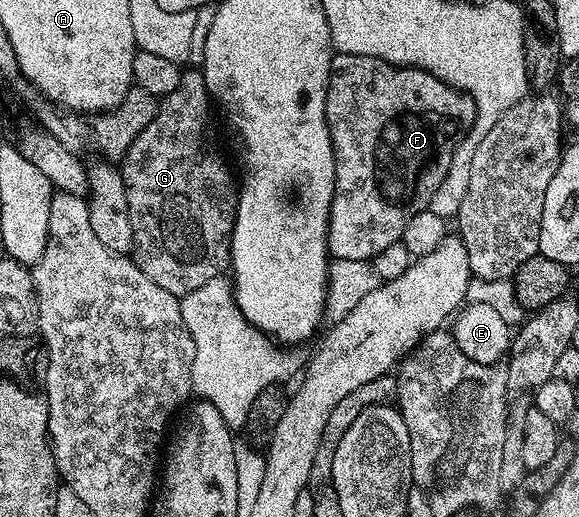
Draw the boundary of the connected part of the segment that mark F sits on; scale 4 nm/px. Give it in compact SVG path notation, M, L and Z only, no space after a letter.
M336 52L333 57L331 82L327 85L327 126L335 152L335 194L329 211L327 232L327 249L330 256L334 259L370 262L390 244L402 241L409 219L413 219L413 215L417 215L422 209L428 208L441 179L445 179L445 171L449 171L449 163L455 153L455 137L459 137L459 133L467 129L467 121L471 121L471 101L463 101L463 97L459 97L459 93L451 93L451 89L443 89L437 76L423 77L423 72L419 73L415 68L390 65L387 61L369 55Z

